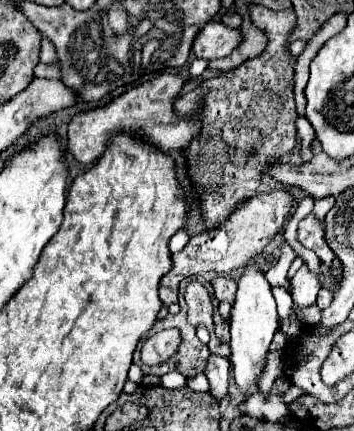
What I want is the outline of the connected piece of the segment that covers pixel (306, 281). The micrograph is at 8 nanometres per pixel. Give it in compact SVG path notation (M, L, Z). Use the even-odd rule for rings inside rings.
M306 264L300 266L300 270L294 274L290 284L292 284L290 294L294 296L294 302L296 302L294 312L300 312L304 306L314 306L316 304L320 282L318 282L316 274L308 270Z

